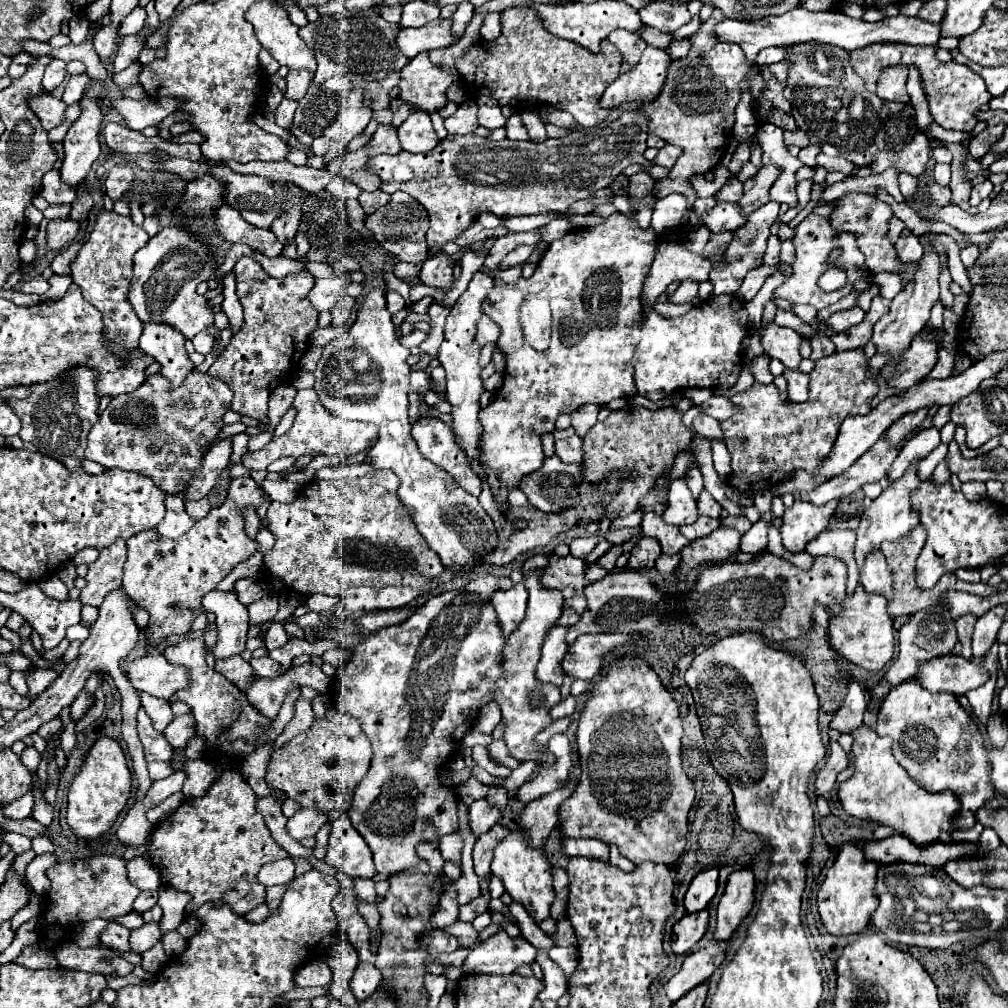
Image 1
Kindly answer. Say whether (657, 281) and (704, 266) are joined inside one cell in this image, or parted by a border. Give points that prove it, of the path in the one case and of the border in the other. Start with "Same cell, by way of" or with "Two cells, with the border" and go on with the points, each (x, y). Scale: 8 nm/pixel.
Same cell, by way of (678, 266)

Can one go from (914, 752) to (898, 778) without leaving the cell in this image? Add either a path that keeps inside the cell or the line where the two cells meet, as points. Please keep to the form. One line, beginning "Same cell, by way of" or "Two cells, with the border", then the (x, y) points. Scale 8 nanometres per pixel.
Two cells, with the border (875, 729), (878, 735), (888, 736), (893, 739), (892, 751), (895, 760), (900, 763), (916, 783), (919, 783), (929, 792), (950, 790), (954, 793)

